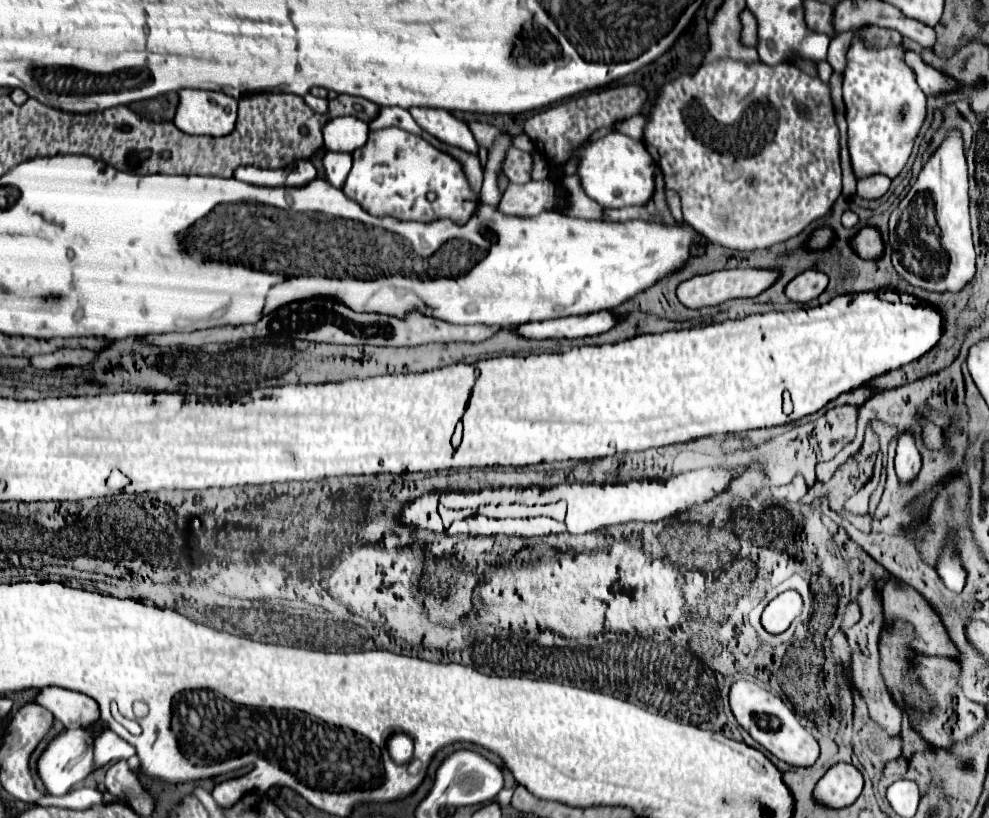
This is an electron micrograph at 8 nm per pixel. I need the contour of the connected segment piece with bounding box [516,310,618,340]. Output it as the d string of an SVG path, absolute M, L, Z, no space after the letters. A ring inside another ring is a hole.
M608 310L604 312L594 312L588 316L568 316L568 318L560 318L560 320L544 320L544 322L536 322L536 324L522 324L516 328L516 332L520 332L520 336L528 336L528 340L548 340L548 338L584 338L584 336L596 336L606 332L608 328L612 328L616 324L616 316Z

